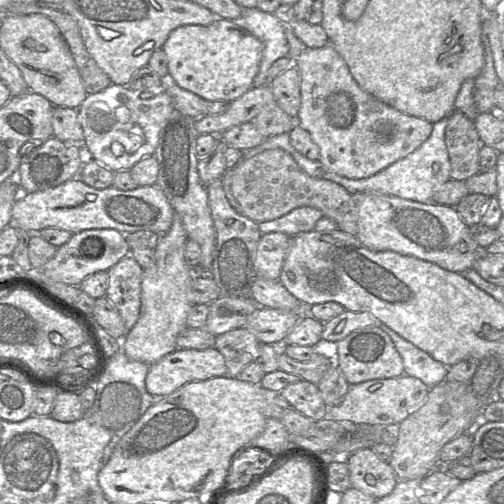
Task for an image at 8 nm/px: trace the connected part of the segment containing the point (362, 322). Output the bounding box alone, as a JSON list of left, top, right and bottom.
[321,310,376,342]

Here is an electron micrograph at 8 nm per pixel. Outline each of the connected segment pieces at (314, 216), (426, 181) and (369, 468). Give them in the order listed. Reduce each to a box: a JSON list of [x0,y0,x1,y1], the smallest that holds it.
[[258,207,323,237],[242,117,450,203],[346,448,398,498]]

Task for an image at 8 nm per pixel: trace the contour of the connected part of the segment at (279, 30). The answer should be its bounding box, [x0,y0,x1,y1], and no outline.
[233,8,307,87]

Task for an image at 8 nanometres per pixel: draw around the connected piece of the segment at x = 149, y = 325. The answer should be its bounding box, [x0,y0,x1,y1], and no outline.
[121,213,193,364]

